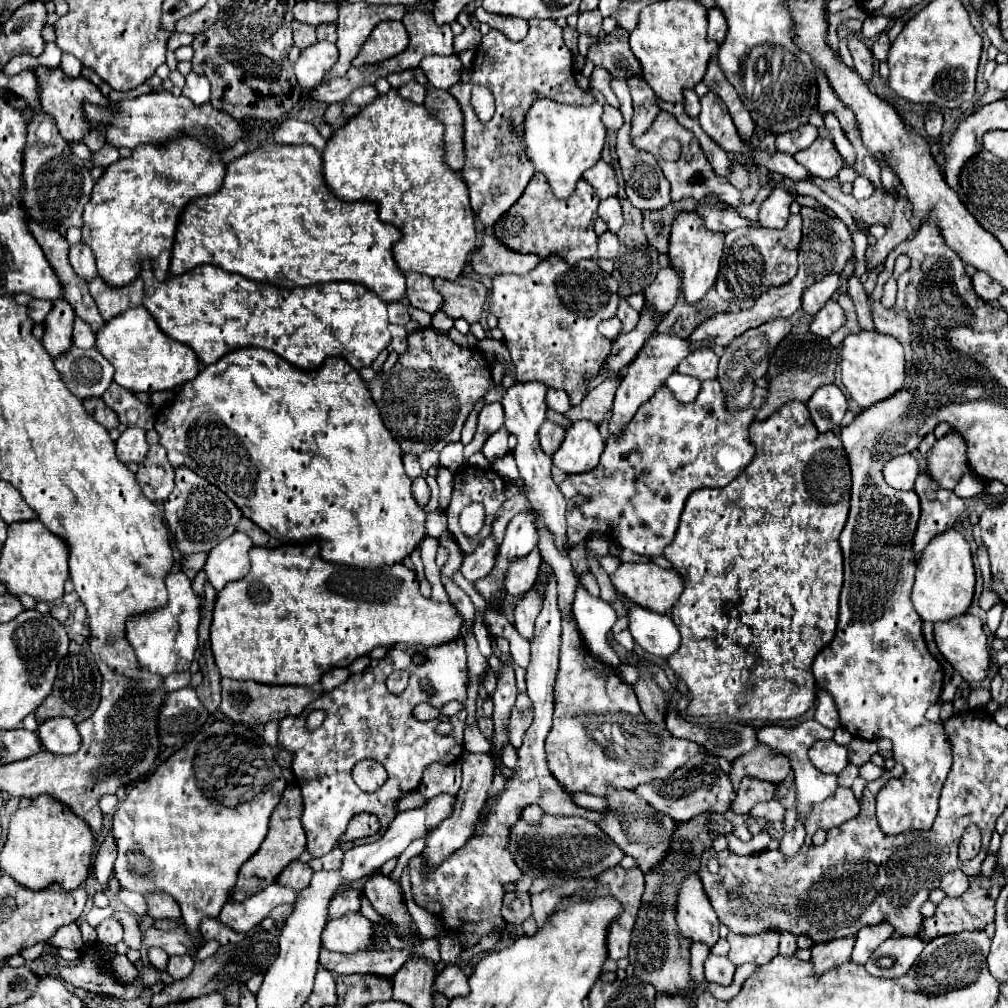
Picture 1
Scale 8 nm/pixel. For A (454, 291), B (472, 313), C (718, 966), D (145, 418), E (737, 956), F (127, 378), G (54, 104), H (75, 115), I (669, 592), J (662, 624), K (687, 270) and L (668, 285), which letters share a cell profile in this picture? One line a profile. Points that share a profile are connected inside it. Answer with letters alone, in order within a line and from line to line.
A B
C
D
E
F
G H
I
J
K
L

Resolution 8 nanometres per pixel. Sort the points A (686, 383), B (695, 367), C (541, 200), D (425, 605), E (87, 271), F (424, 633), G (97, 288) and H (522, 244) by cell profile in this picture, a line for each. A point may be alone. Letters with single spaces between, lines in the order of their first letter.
A
B
C H
D F
E
G

